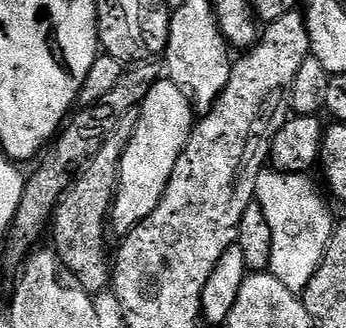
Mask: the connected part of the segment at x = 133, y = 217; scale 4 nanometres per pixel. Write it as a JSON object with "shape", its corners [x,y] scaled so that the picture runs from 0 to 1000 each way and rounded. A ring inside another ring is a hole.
{"shape":[[[488,235],[462,238],[439,271],[428,271],[428,296],[396,329],[393,348],[399,378],[387,399],[373,402],[376,427],[341,494],[341,555],[312,646],[315,689],[327,701],[332,692],[344,710],[379,704],[408,668],[434,659],[439,637],[451,637],[566,372],[566,341],[546,290]]]}

